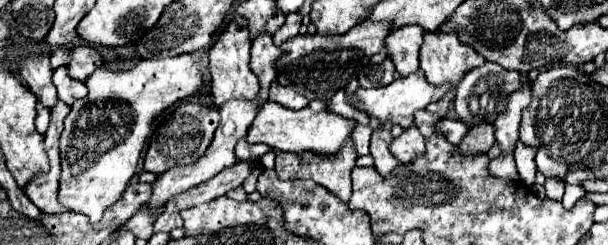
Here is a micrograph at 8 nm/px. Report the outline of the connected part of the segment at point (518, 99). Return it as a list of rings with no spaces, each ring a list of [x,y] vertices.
[[[525,74],[525,82],[527,82],[525,88],[521,88],[519,92],[513,92],[513,96],[509,96],[507,108],[495,120],[495,140],[501,146],[501,156],[513,154],[513,144],[517,144],[517,140],[519,140],[517,132],[519,132],[521,112],[531,102],[531,90],[529,90],[527,74]]]

